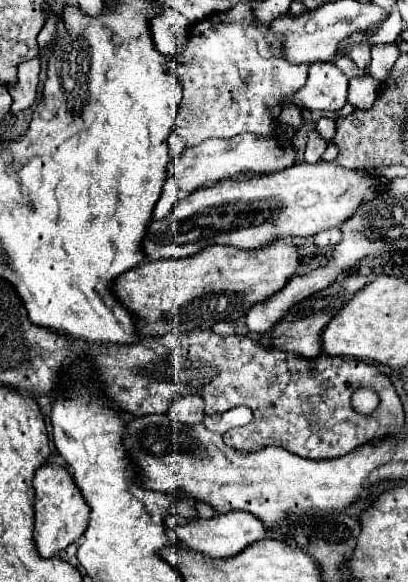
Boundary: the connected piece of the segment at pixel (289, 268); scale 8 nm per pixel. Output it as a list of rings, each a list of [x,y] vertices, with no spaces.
[[[275,237],[269,245],[261,249],[237,249],[233,245],[209,245],[201,253],[195,253],[193,257],[185,259],[157,259],[157,261],[143,261],[141,265],[133,267],[131,271],[117,277],[113,291],[121,299],[121,303],[135,313],[143,325],[143,335],[165,335],[171,331],[193,331],[199,329],[201,323],[205,329],[209,329],[213,323],[225,321],[233,323],[241,315],[247,315],[247,311],[279,293],[291,275],[299,267],[299,247],[285,243],[283,237]]]

